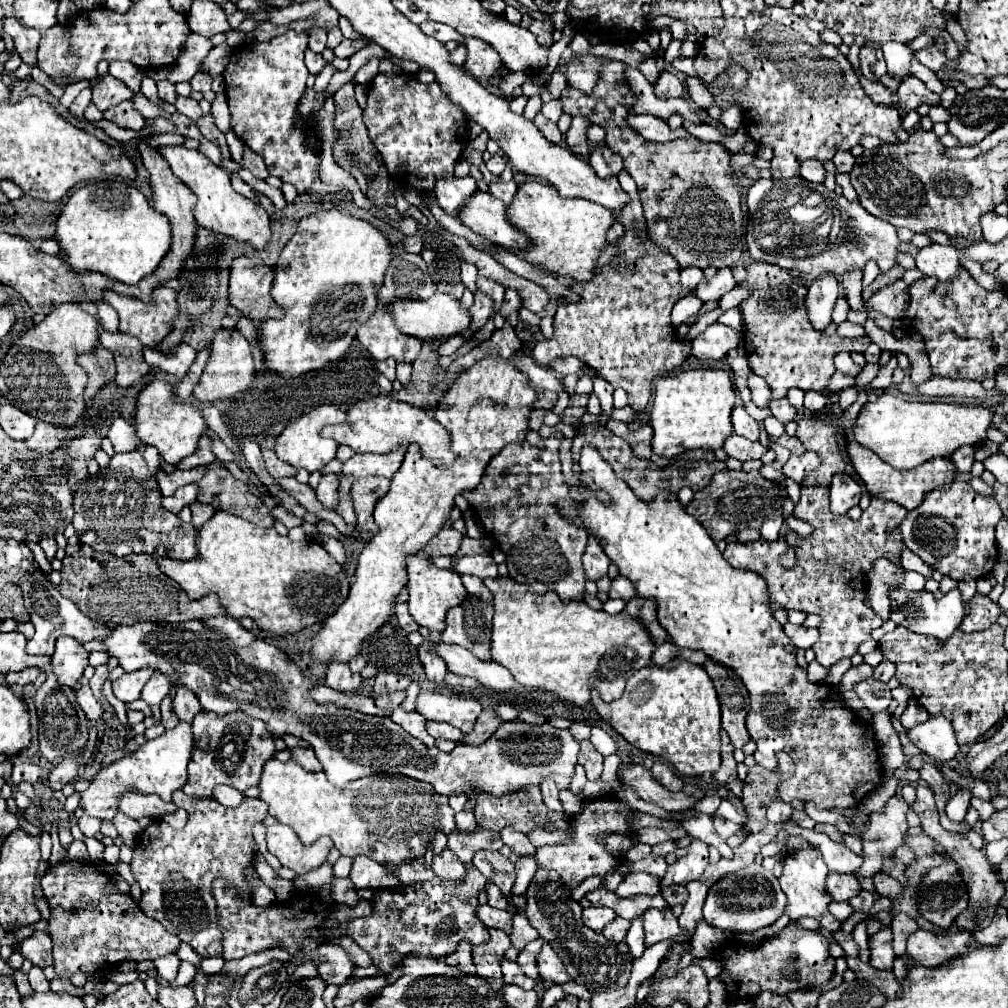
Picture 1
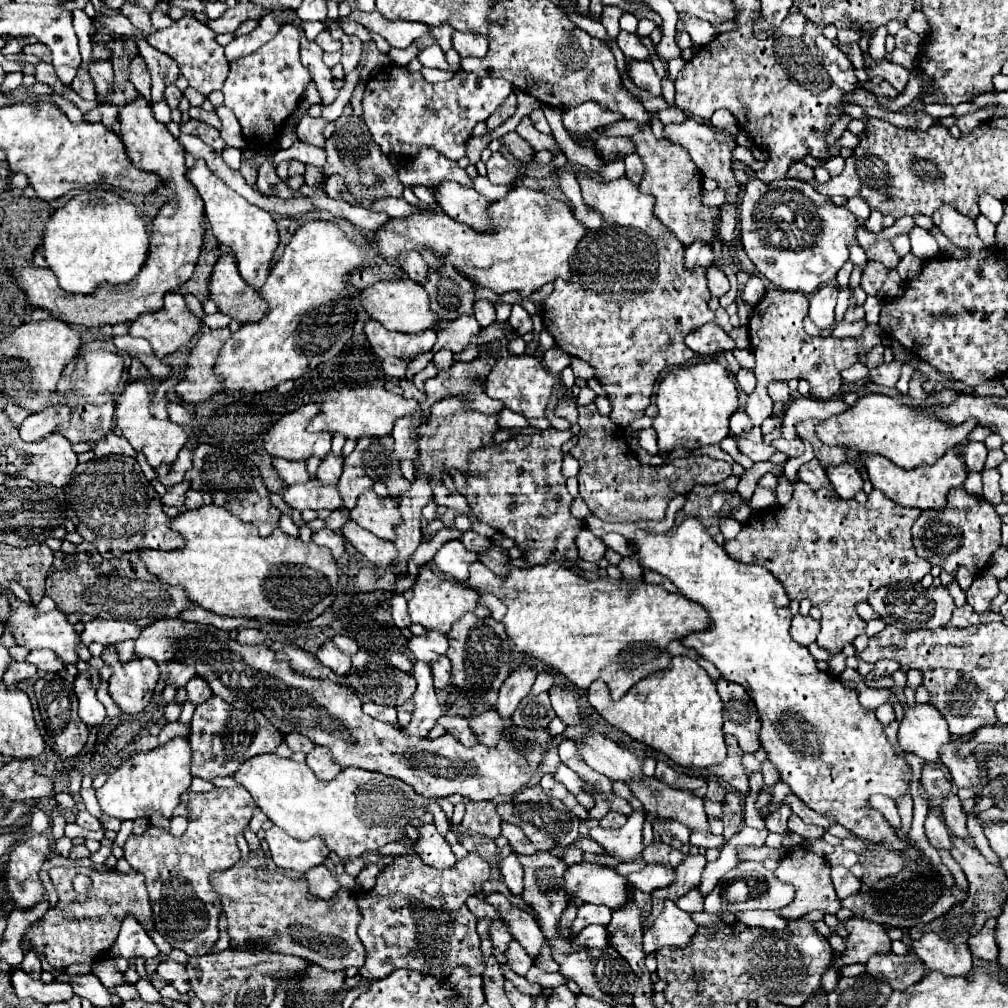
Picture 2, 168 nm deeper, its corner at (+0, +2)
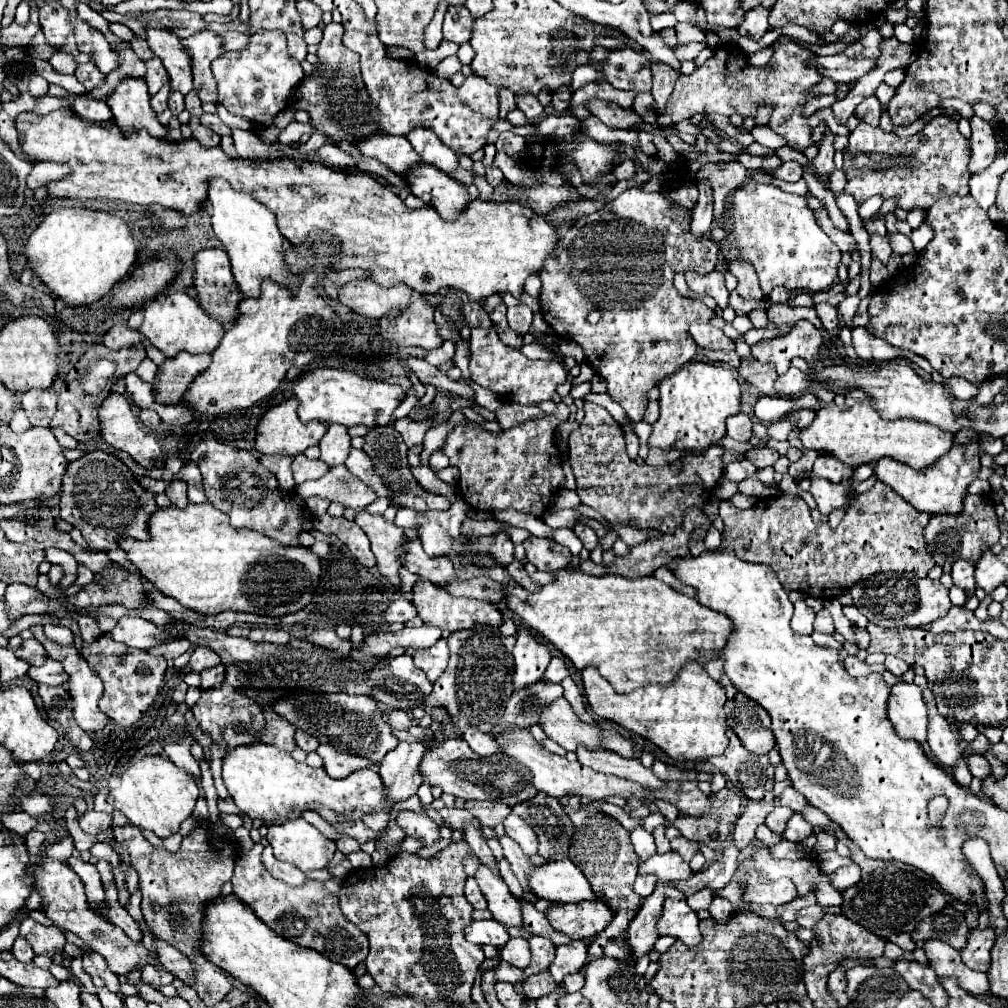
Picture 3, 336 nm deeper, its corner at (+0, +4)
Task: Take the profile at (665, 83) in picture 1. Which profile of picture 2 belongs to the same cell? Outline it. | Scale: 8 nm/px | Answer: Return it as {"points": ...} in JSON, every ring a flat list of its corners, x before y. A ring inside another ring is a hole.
{"points":[[633,60,627,68,627,76,637,88,661,96,661,78,655,74,655,68,649,60]]}

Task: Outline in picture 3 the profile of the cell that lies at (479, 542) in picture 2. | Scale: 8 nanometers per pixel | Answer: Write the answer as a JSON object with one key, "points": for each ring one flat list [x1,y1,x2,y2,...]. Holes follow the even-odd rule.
{"points":[[505,532,493,534,491,554,493,554,493,562,501,562,505,566,513,562,513,542,509,540,509,536]]}

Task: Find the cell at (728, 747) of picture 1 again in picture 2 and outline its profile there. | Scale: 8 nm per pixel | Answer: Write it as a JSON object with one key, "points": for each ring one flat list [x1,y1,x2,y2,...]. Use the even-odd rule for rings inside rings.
{"points":[[725,736,725,742,727,742,727,758,721,764,711,766,711,772,717,778,721,778,723,782,727,782,731,788,735,788,737,792,747,794,749,792,749,774,741,764,743,752,733,736]]}

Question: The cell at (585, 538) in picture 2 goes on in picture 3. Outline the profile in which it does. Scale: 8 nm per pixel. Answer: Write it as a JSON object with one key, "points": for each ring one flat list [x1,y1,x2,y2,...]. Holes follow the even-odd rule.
{"points":[[577,524,577,526,573,528,573,532,579,536,579,540,583,542,583,546,585,546,589,552,599,544,599,538,597,538,595,530,589,528,587,524]]}

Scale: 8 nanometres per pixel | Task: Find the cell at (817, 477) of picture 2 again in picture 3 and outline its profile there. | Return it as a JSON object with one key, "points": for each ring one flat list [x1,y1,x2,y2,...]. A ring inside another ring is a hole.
{"points":[[811,476,809,494,815,498,817,508,821,510,821,514,829,514,831,510,845,506,845,502,851,494,849,484,851,484,851,480,847,480,845,484,833,484,825,478,813,478]]}

